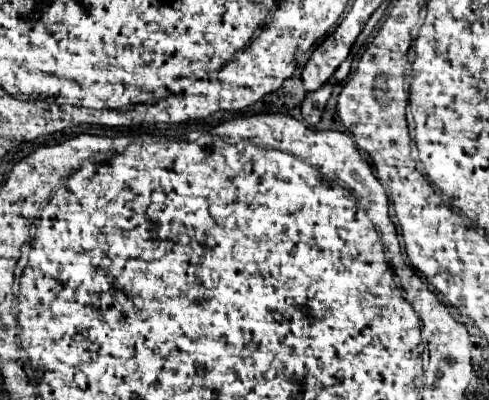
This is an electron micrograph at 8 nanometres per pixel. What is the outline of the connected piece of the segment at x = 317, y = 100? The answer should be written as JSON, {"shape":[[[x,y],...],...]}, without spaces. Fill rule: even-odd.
{"shape":[[[328,85],[320,87],[318,91],[306,93],[306,97],[302,101],[302,117],[308,125],[316,125],[320,121],[320,115],[324,111],[324,105],[326,105],[330,93],[332,93],[332,87],[328,87]]]}

